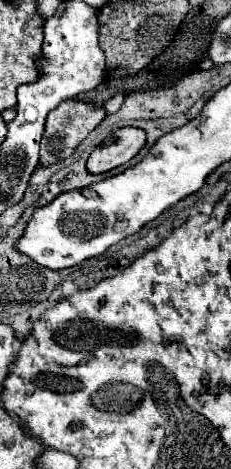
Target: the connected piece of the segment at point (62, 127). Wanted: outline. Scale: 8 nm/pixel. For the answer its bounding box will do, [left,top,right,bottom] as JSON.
[40,100,104,166]

